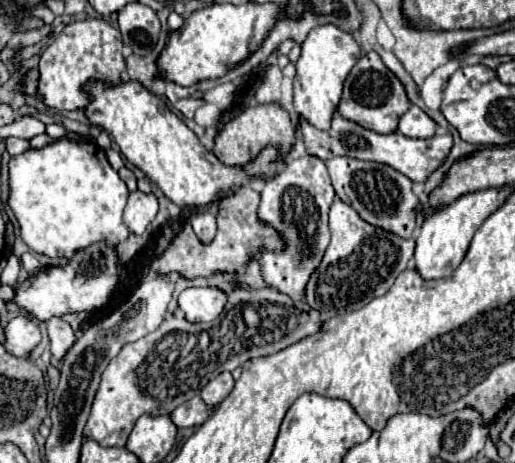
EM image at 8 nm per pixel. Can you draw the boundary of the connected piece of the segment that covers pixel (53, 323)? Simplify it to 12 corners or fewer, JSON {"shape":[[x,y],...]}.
{"shape":[[61,318],[47,322],[51,354],[61,360],[73,346],[75,332]]}

